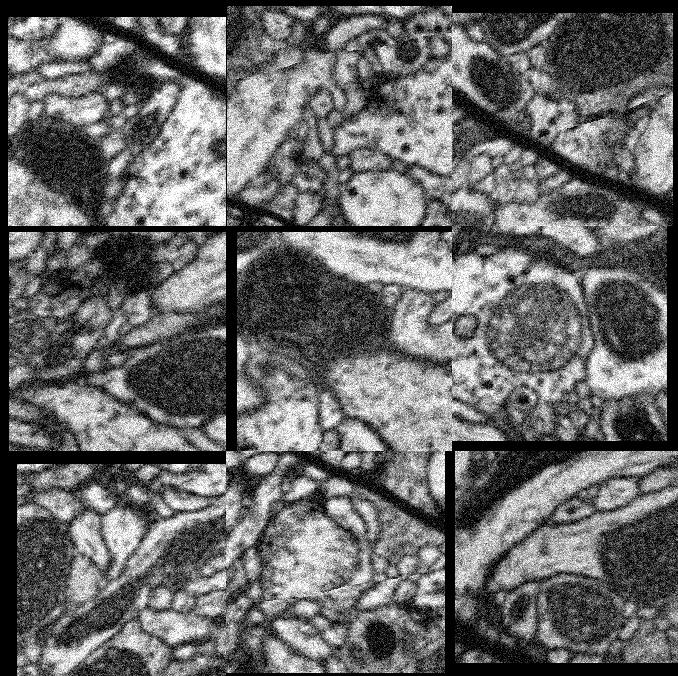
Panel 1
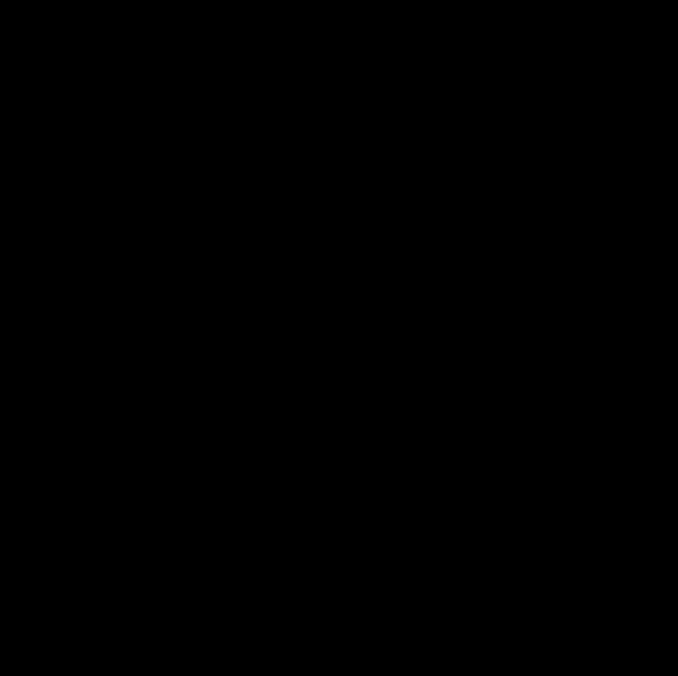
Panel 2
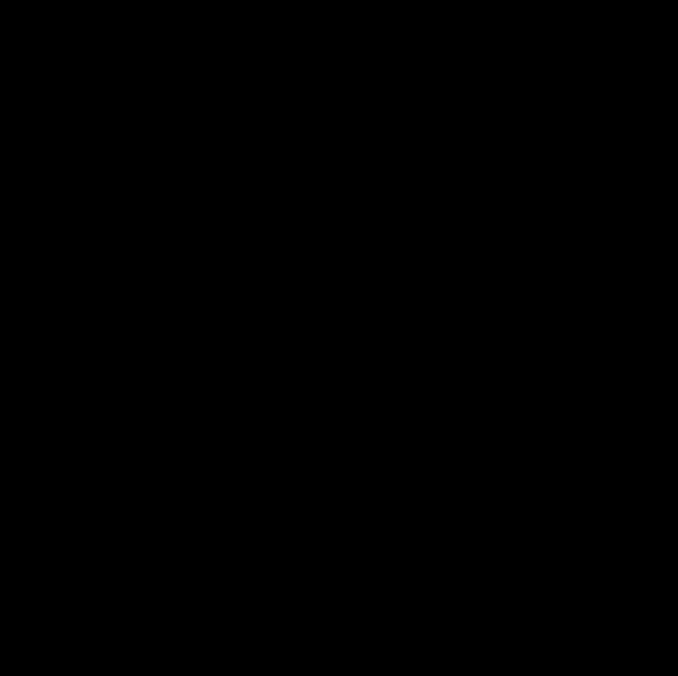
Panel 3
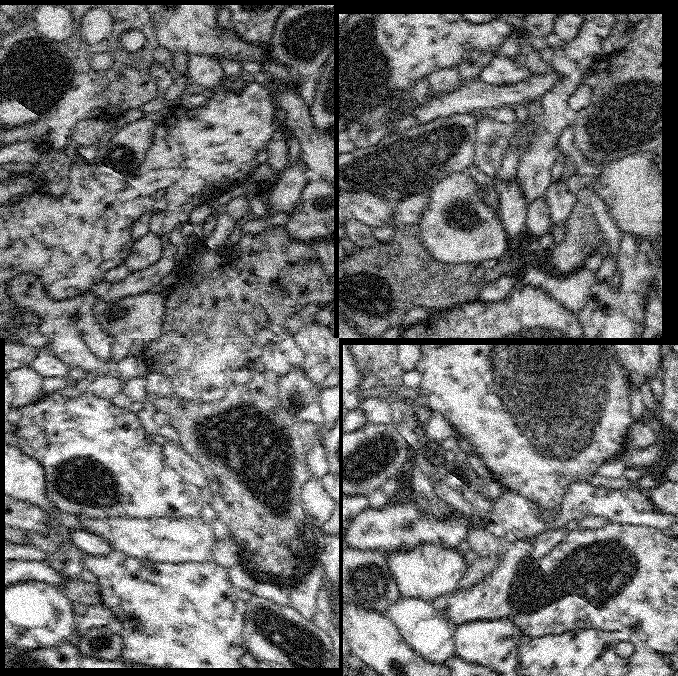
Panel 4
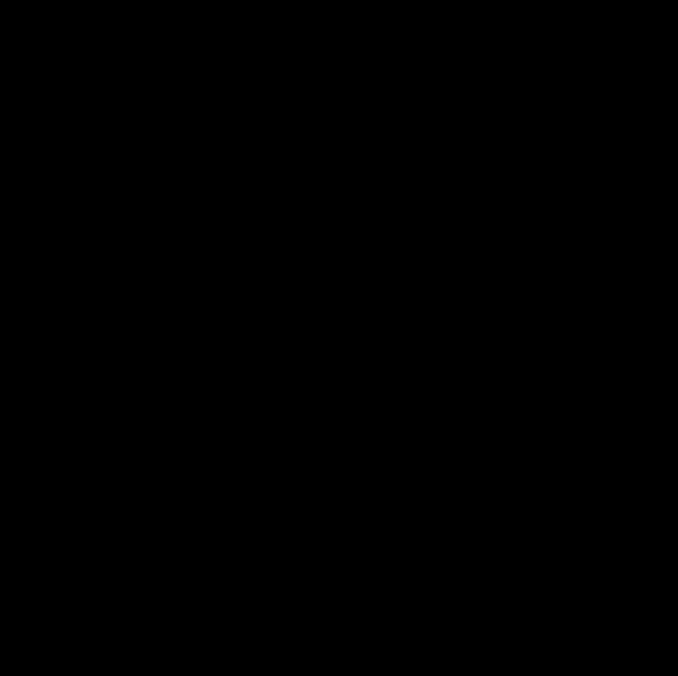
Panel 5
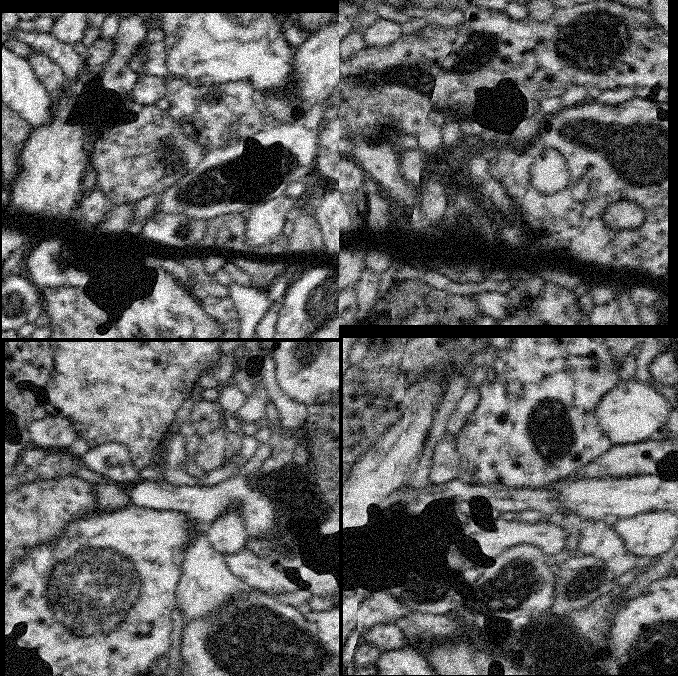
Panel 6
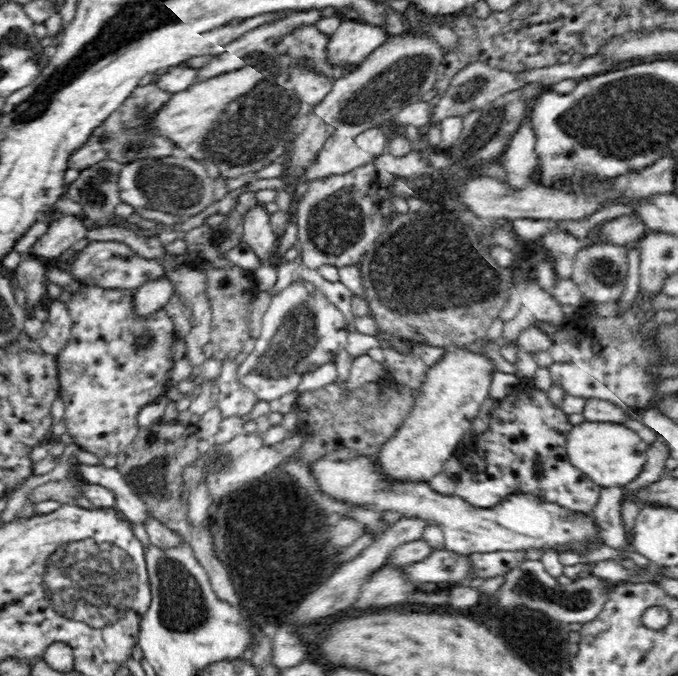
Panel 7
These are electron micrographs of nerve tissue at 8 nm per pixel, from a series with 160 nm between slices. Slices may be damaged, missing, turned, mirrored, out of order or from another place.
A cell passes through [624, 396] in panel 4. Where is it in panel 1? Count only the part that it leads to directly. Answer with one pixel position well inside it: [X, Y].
[306, 555]

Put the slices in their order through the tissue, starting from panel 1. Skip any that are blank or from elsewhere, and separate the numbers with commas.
1, 7, 6, 4

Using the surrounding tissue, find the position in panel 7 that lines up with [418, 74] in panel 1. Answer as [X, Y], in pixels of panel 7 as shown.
[615, 283]

